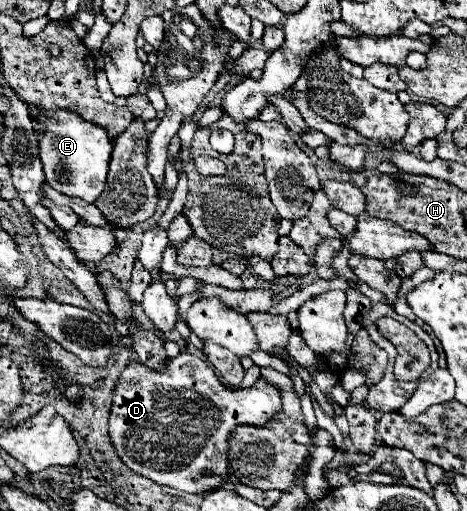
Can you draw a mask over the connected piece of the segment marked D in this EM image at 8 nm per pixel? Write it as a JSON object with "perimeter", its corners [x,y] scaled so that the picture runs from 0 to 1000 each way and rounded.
{"perimeter":[[[390,689],[368,701],[351,724],[321,724],[300,708],[283,708],[261,724],[240,779],[236,857],[253,892],[291,928],[390,963],[445,967],[458,955],[488,947],[488,861],[497,853],[497,838],[510,830],[565,834],[582,814],[591,814],[600,791],[600,763],[565,740],[552,740],[535,759],[497,759],[471,748],[441,705]]]}

